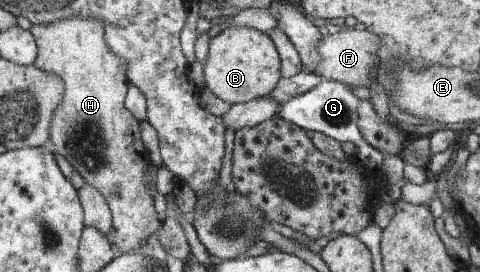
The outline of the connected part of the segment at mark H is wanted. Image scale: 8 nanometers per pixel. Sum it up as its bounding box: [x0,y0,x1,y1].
[30,17,160,256]

